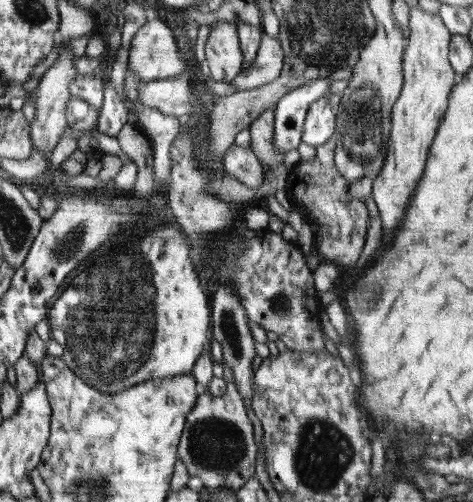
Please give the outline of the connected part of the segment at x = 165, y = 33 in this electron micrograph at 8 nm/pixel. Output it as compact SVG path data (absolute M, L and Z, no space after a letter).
M159 17L147 21L133 37L129 49L128 68L139 76L141 81L145 82L171 79L186 74L187 60L185 60L185 54L179 50L179 44L177 44L173 30L163 20L159 20Z

